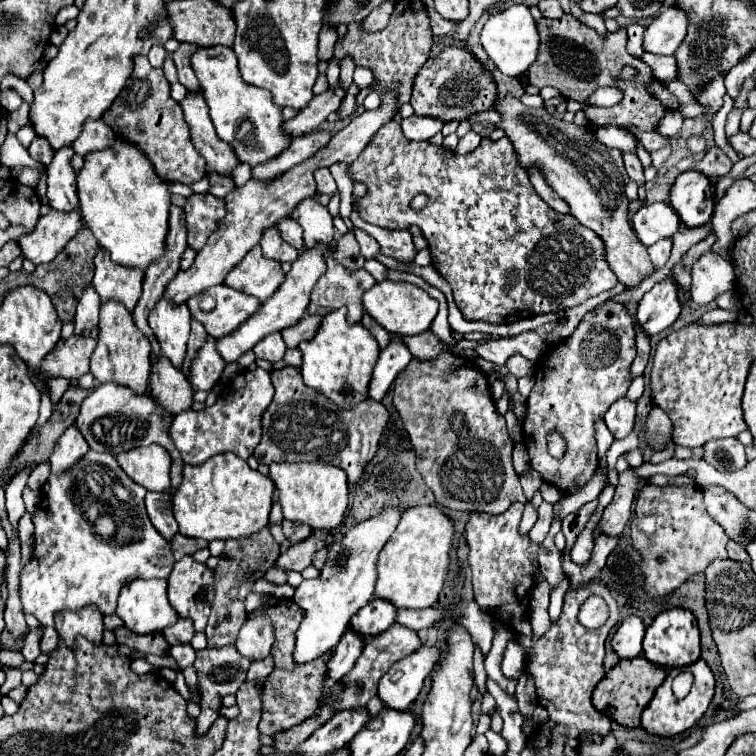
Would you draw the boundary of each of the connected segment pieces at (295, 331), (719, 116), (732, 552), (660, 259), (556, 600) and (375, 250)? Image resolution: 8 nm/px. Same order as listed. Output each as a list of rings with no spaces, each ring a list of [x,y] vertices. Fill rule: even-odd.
[[[306,312],[306,316],[302,316],[302,320],[298,324],[282,330],[282,338],[284,338],[286,346],[288,348],[296,348],[300,342],[310,340],[318,332],[320,322],[322,322],[322,316],[316,316],[316,314],[308,314]]]
[[[727,94],[724,95],[723,100],[724,104],[716,113],[712,124],[714,140],[716,145],[730,156],[730,160],[732,160],[732,162],[736,162],[736,160],[738,160],[738,154],[736,154],[736,150],[728,144],[728,140],[725,135],[726,119],[730,110],[733,108],[734,101]]]
[[[728,542],[728,558],[740,560],[740,562],[750,562],[750,554],[746,552],[746,548],[736,542]]]
[[[660,240],[658,244],[648,246],[648,254],[650,254],[650,260],[654,262],[656,270],[666,266],[666,262],[670,260],[670,250],[672,250],[672,240]]]
[[[564,578],[564,582],[552,590],[552,596],[550,596],[550,608],[548,608],[548,614],[550,614],[550,620],[556,622],[558,616],[562,614],[562,602],[564,602],[564,594],[566,594],[566,588],[568,588],[568,578]]]
[[[354,228],[354,236],[356,236],[356,240],[358,240],[360,248],[362,248],[362,256],[364,256],[366,260],[372,260],[372,258],[376,258],[376,256],[380,254],[380,248],[378,248],[378,244],[372,240],[372,236],[368,236],[366,232],[362,232],[362,230],[358,230],[358,228]]]

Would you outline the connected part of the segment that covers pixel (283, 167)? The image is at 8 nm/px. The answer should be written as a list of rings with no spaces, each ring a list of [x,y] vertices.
[[[312,132],[306,134],[302,138],[294,138],[290,142],[290,146],[286,150],[282,150],[276,158],[266,160],[266,164],[258,164],[252,168],[252,178],[260,180],[260,182],[272,182],[274,178],[282,176],[284,172],[288,172],[292,166],[296,166],[298,162],[304,162],[306,158],[310,158],[312,154],[316,154],[322,146],[326,146],[330,140],[328,132]]]

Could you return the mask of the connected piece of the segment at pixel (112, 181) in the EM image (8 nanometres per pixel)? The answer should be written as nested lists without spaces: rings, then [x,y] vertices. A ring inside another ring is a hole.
[[[118,138],[118,144],[114,144],[110,152],[92,152],[86,156],[76,182],[82,218],[98,244],[110,252],[114,264],[146,270],[166,254],[172,194],[138,148]]]

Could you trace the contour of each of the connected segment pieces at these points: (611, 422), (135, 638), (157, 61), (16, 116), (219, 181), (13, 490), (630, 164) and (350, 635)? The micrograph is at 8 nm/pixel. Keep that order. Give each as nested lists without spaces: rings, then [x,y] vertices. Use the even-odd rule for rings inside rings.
[[[622,396],[608,408],[604,422],[606,422],[608,430],[614,434],[614,438],[620,440],[620,438],[626,438],[632,432],[634,416],[636,416],[636,402]]]
[[[118,628],[114,630],[118,644],[126,644],[128,648],[140,652],[140,654],[154,654],[154,656],[164,656],[168,650],[168,642],[166,638],[158,632],[158,634],[150,634],[150,636],[140,636],[130,632],[128,628]]]
[[[156,44],[156,46],[150,50],[150,54],[148,54],[148,60],[150,60],[150,64],[152,64],[154,68],[162,68],[162,64],[164,64],[166,56],[168,56],[168,52],[164,50],[164,46]]]
[[[23,101],[20,110],[8,114],[8,130],[10,130],[10,132],[18,132],[26,122],[28,122],[28,106],[26,106],[26,102]]]
[[[216,172],[208,174],[207,176],[210,181],[208,193],[218,198],[226,197],[226,195],[235,188],[235,184],[231,178],[220,176],[220,174],[216,174]]]
[[[30,470],[18,474],[16,480],[12,480],[4,490],[6,490],[6,510],[8,510],[8,520],[14,528],[14,534],[18,534],[18,520],[26,514],[26,506],[22,500],[22,490],[26,488],[26,480],[28,480]]]
[[[624,154],[624,164],[626,164],[626,172],[628,172],[630,180],[634,180],[638,186],[644,186],[646,178],[644,178],[644,168],[642,168],[638,156]]]
[[[348,628],[344,632],[340,644],[334,650],[332,660],[330,660],[330,680],[326,680],[326,692],[330,692],[330,684],[332,682],[336,682],[338,678],[346,676],[354,668],[354,664],[356,664],[358,656],[362,654],[362,650],[364,650],[362,634],[358,634],[352,628]]]

